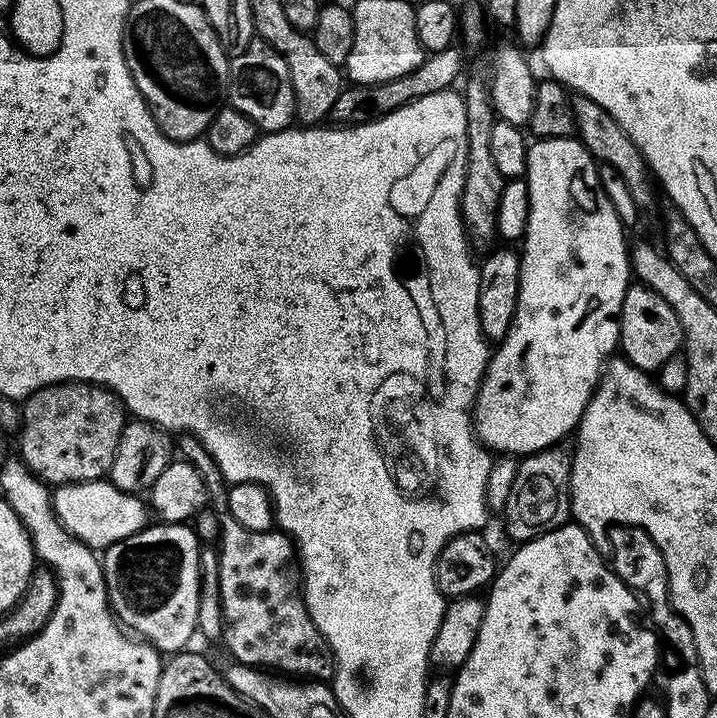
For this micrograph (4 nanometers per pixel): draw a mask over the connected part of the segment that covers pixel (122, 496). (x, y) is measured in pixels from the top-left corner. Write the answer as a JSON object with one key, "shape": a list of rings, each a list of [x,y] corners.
{"shape":[[[106,478],[57,485],[52,493],[52,508],[56,517],[68,532],[93,550],[103,550],[129,537],[147,527],[150,520],[149,507],[137,493],[120,491]]]}

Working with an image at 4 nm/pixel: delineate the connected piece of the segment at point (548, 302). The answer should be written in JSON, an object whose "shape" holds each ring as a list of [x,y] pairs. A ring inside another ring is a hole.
{"shape":[[[576,138],[563,140],[536,140],[528,149],[528,168],[526,173],[528,186],[528,225],[522,237],[522,255],[520,257],[520,289],[518,290],[518,310],[514,314],[514,322],[499,345],[500,348],[491,353],[484,383],[476,397],[474,405],[474,427],[476,435],[485,448],[496,454],[507,454],[517,458],[540,452],[553,444],[561,443],[564,436],[575,433],[592,394],[596,391],[610,357],[617,351],[620,342],[620,311],[624,295],[630,283],[630,244],[624,241],[625,225],[621,224],[610,198],[606,198],[606,190],[600,185],[600,173],[597,161],[584,149],[584,145]]]}

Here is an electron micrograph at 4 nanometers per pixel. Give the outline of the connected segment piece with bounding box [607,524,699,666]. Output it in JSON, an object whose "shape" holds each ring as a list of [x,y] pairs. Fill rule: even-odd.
{"shape":[[[615,524],[608,528],[608,546],[612,548],[610,566],[624,585],[638,593],[650,606],[650,614],[658,627],[661,637],[669,644],[675,646],[685,665],[694,666],[699,663],[697,658],[697,644],[694,642],[693,631],[690,626],[671,607],[669,592],[669,571],[666,570],[666,562],[657,544],[651,538],[648,531],[642,527],[634,527],[626,524]]]}

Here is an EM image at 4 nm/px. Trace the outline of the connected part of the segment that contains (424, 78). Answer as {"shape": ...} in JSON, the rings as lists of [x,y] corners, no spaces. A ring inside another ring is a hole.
{"shape":[[[453,46],[446,50],[429,52],[418,67],[410,74],[402,74],[402,78],[390,78],[390,82],[378,82],[377,84],[353,84],[349,83],[338,94],[334,102],[334,110],[330,117],[331,123],[336,126],[351,126],[353,124],[365,124],[371,120],[382,118],[418,98],[426,98],[426,94],[438,94],[449,91],[452,84],[460,76],[464,68],[465,49]]]}

